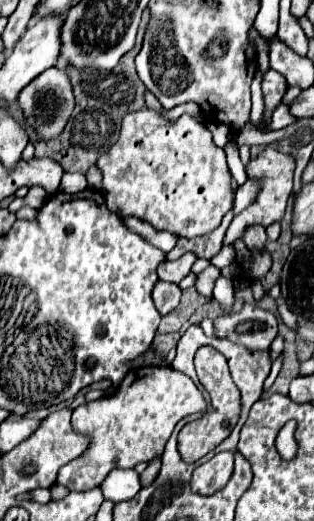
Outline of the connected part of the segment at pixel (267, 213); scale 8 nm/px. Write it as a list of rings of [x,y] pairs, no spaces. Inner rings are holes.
[[[271,146],[265,148],[265,152],[261,152],[257,156],[257,160],[251,160],[249,166],[247,166],[247,174],[253,174],[253,178],[265,178],[263,180],[263,188],[259,192],[259,196],[255,198],[255,202],[245,210],[241,212],[239,216],[233,218],[233,222],[229,224],[227,228],[227,234],[225,234],[225,240],[223,244],[225,246],[233,246],[237,240],[243,238],[245,230],[253,224],[261,224],[261,226],[269,226],[273,222],[279,222],[285,214],[285,206],[287,206],[287,198],[293,190],[293,172],[295,172],[295,156],[293,154],[283,154],[283,152],[277,152],[273,150]]]

